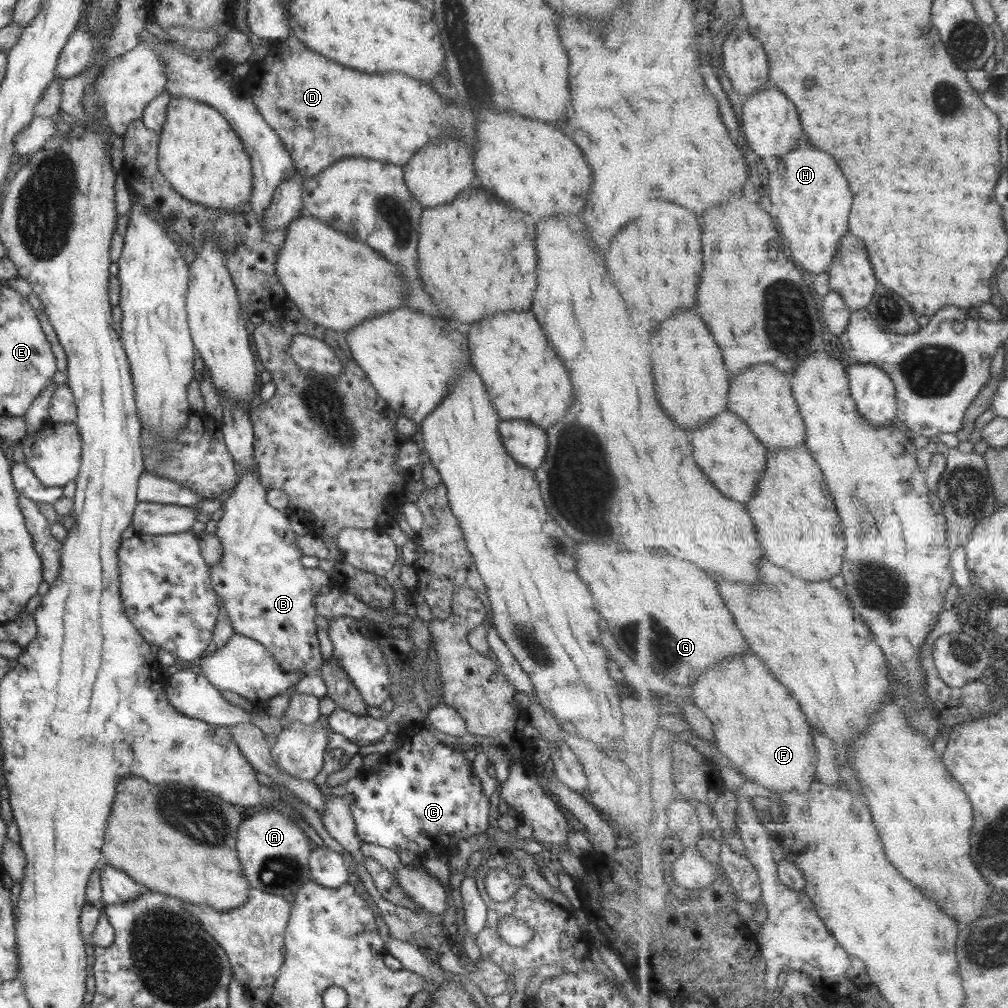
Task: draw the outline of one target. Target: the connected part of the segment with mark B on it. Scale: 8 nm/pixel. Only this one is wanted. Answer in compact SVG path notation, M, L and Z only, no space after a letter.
M254 460L252 468L255 469L255 471L239 473L240 477L232 488L231 494L221 504L221 508L217 511L217 515L214 516L216 518L216 529L214 535L221 543L222 552L219 563L213 567L209 567L209 582L211 582L211 587L213 588L216 599L223 604L223 608L226 610L225 612L234 634L239 634L241 636L245 636L245 638L253 639L255 642L263 645L284 671L301 671L303 675L316 674L322 659L319 653L319 645L317 645L317 633L315 633L315 628L317 627L313 623L313 618L315 618L313 598L315 598L315 594L319 593L321 586L328 584L329 573L322 572L318 568L304 568L301 566L300 560L303 555L301 555L301 551L299 551L299 548L297 548L297 545L295 544L297 536L293 531L291 531L291 527L289 526L288 512L281 512L271 507L265 501L265 493L267 490L258 479Z

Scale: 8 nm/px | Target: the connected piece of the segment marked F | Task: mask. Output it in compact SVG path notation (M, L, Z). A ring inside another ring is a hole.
M739 654L721 666L711 666L693 684L693 702L713 721L716 744L749 780L779 794L783 792L804 793L817 780L817 748L811 736L811 723L795 699L780 680L777 680L763 659L755 654Z

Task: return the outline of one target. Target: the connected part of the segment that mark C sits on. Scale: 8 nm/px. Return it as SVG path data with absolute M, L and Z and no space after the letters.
M421 722L402 724L396 734L401 747L387 753L381 772L355 775L335 786L327 783L327 776L345 769L340 759L331 759L330 751L357 748L357 744L339 733L328 736L322 767L313 783L323 796L345 795L351 799L350 813L357 838L391 849L396 854L411 850L419 855L428 850L446 850L466 836L484 833L489 826L484 819L488 799L482 794L479 779L463 753L433 737Z

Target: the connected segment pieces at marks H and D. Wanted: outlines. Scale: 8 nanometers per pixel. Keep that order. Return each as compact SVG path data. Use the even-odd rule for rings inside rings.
M801 138L798 145L785 156L777 158L776 171L769 175L771 180L771 200L773 212L779 216L776 218L781 222L781 232L783 238L787 241L787 249L793 260L801 265L812 276L828 272L840 248L840 240L849 233L849 214L853 206L853 192L849 188L849 182L841 168L837 166L835 158L813 148L809 142Z
M292 34L284 41L272 43L263 62L251 66L251 72L245 78L249 86L253 76L257 76L255 85L261 89L249 92L253 106L263 121L277 134L287 154L292 158L297 175L302 179L315 176L323 168L343 157L365 157L402 167L416 150L441 136L457 138L466 144L472 154L474 152L475 111L468 110L458 100L441 97L428 84L409 78L409 75L397 72L363 74L357 70L343 68L309 50Z

